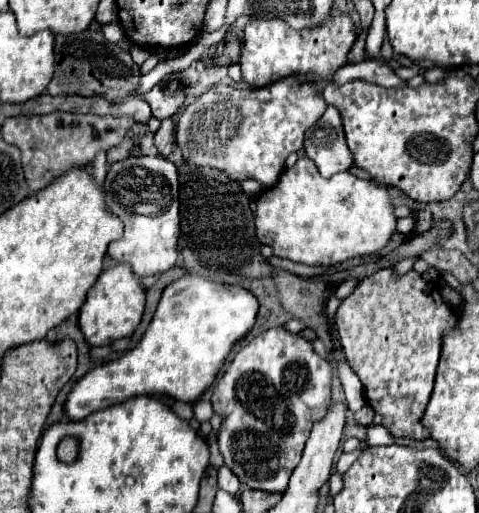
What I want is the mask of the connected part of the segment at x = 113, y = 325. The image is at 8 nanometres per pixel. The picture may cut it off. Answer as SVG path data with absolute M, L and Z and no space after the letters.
M120 263L104 269L96 279L96 283L92 285L86 297L86 303L80 309L80 329L86 341L92 347L98 347L98 345L108 345L116 339L122 339L126 335L132 335L142 319L144 301L146 301L146 293L140 287L140 281L132 273L130 265Z

